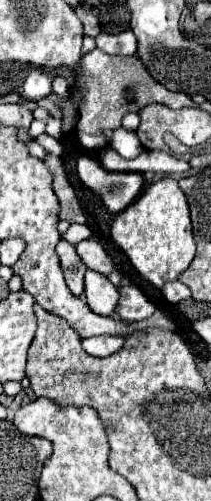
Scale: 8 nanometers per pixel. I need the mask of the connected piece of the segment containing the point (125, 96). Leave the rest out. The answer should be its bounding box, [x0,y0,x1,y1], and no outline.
[75,49,195,149]

